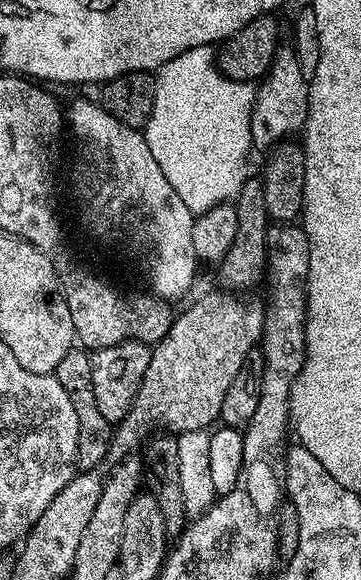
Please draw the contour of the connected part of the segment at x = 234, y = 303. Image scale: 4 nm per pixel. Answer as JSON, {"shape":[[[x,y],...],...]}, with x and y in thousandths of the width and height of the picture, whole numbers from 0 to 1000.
{"shape":[[[590,502],[504,540],[496,536],[471,567],[424,595],[366,707],[321,733],[332,741],[355,741],[355,762],[374,776],[440,741],[501,748],[579,740],[612,719],[620,679],[632,679],[632,666],[643,666],[665,631],[676,631],[676,617],[723,588],[734,522],[701,517],[693,507]]]}

